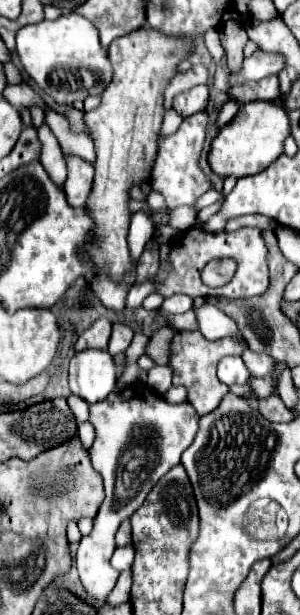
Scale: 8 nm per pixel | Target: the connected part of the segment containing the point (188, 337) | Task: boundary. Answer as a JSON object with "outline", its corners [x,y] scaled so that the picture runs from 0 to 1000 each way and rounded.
{"outline":[[[593,538],[587,554],[573,554],[573,587],[567,597],[580,600],[580,626],[613,626],[627,633],[627,652],[640,655],[640,662],[653,665],[653,672],[693,675],[707,672],[740,646],[760,639],[760,629],[740,629],[740,623],[720,613],[723,593],[753,577],[807,577],[813,561],[800,561],[800,554],[787,554],[787,548],[747,548],[733,554],[693,554],[673,541],[613,541]]]}

